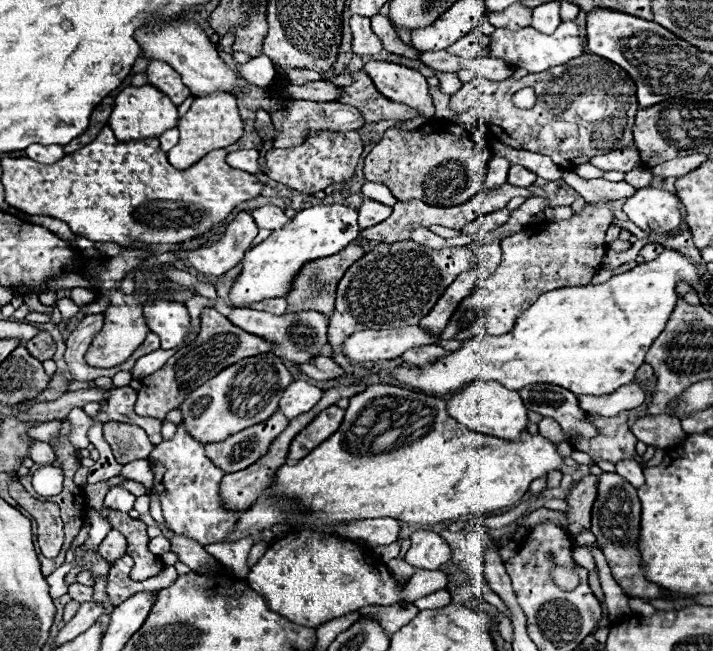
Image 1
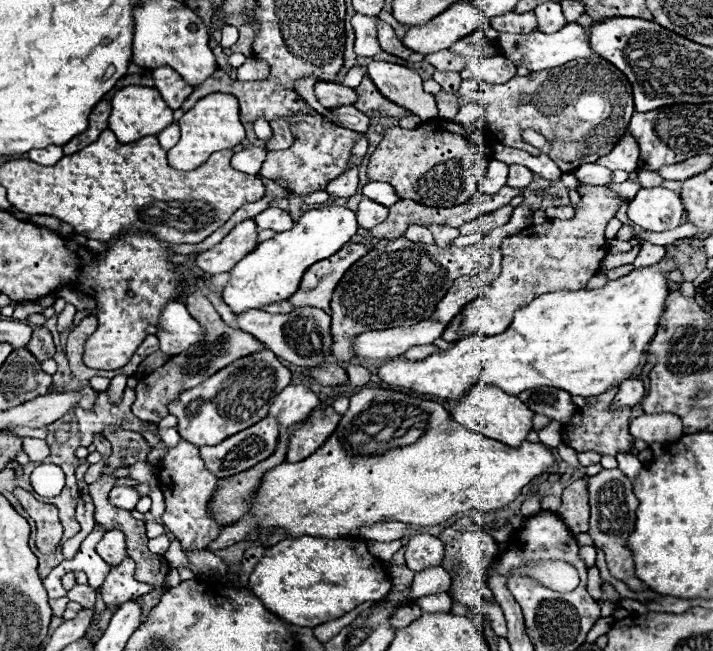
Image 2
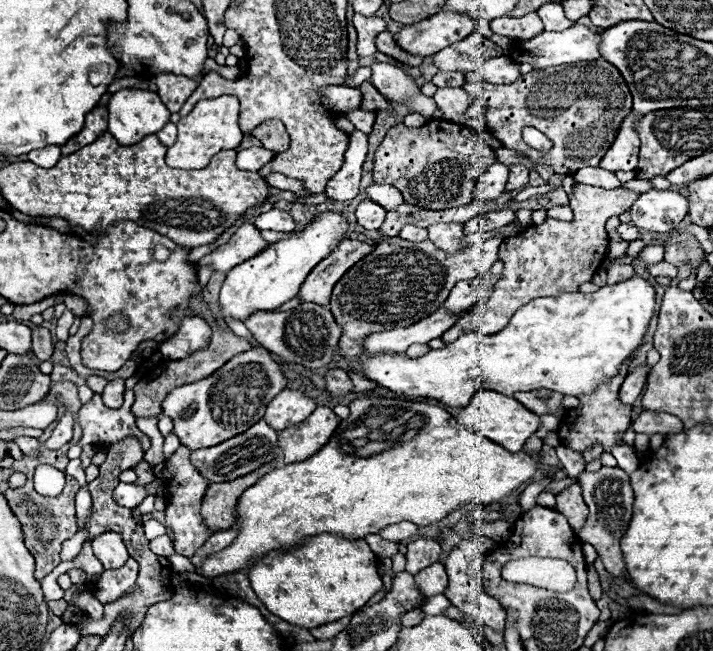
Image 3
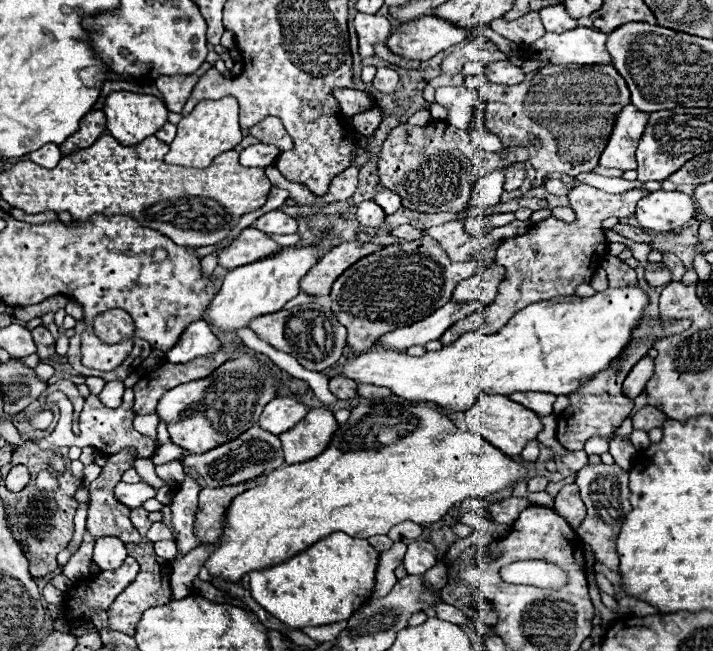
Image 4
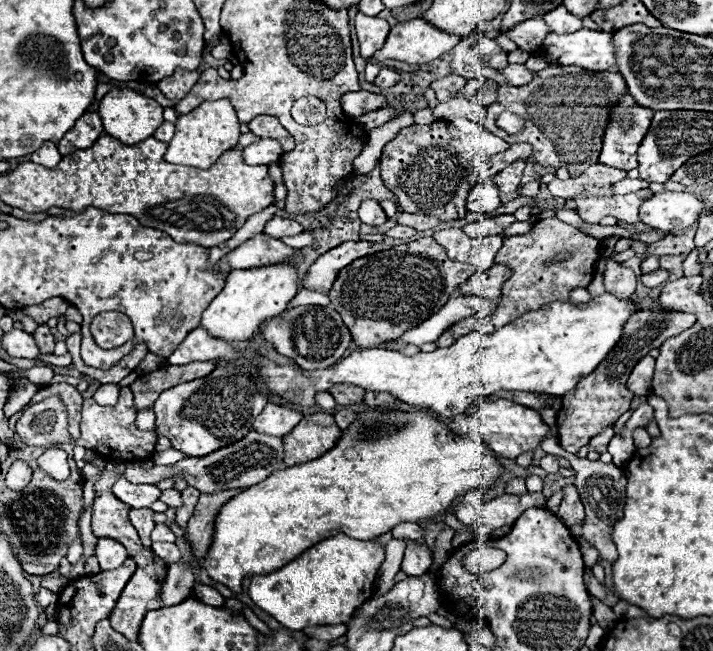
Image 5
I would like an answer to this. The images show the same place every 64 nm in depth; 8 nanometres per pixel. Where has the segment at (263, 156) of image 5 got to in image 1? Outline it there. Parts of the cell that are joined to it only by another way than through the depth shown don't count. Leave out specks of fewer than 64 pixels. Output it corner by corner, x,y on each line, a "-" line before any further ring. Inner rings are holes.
252,148
252,150
236,150
236,152
228,152
226,162
232,168
256,174
258,172
258,158
260,158
260,152
256,148

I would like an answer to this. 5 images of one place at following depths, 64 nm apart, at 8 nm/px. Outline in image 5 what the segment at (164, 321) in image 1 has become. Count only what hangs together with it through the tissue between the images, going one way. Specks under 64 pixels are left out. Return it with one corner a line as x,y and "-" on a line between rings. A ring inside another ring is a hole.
610,292
592,298
586,304
552,302
540,310
530,310
494,334
470,332
458,338
450,348
436,348
434,352
420,352
416,356
404,356
396,350
366,348
354,350
338,364
314,370
296,372
290,366
278,366
260,354
258,360
240,354
228,342
208,336
198,326
188,332
184,342
168,356
168,364
190,364
194,360
242,360
244,364
256,366
260,376
268,382
270,394
284,396
284,402
298,410
316,406
314,394
328,390
332,384
352,384
364,390
390,392
394,398
428,410
442,418
452,418
466,412
478,398
490,396
500,390
522,390
522,392
546,392
564,396
576,388
582,376
588,376
598,364
614,350
622,338
626,320
636,312
634,298
618,298

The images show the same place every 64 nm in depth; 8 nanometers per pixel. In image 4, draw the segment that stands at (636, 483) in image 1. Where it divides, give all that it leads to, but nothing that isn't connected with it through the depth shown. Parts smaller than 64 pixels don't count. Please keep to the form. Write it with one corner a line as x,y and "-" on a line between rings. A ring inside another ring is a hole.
614,438
610,440
610,454
614,456
616,464
624,470
630,472
630,468
634,466
634,458
636,458
636,448
630,444
630,440
624,438

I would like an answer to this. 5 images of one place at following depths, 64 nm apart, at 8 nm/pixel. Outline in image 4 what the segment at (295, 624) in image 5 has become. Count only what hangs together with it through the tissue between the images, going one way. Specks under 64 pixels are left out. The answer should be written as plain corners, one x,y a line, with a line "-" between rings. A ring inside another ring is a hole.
342,532
328,534
286,562
274,564
266,570
252,570
250,592
266,612
290,628
342,622
370,598
376,586
378,556
378,550
374,550
368,540
350,538

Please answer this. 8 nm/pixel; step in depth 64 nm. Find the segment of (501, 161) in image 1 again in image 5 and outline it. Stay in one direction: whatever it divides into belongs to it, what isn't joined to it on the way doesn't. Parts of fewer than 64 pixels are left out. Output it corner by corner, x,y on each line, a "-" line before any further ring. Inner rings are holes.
494,178
478,182
466,202
468,212
492,212
494,208
500,206
500,192
498,186
494,184

